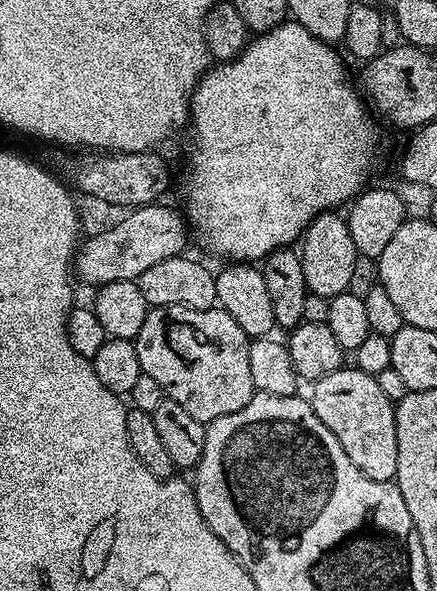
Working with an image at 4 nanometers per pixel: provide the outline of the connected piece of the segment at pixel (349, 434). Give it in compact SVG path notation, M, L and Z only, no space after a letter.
M343 366L324 378L313 381L314 393L308 396L316 418L336 434L344 454L365 476L376 482L393 481L398 475L398 447L396 446L395 401L380 390L376 376L361 372L357 366Z

